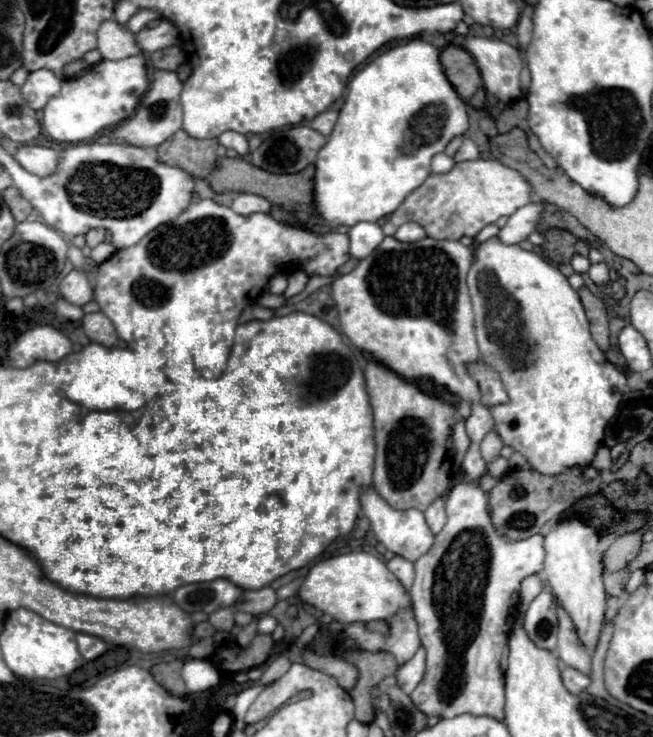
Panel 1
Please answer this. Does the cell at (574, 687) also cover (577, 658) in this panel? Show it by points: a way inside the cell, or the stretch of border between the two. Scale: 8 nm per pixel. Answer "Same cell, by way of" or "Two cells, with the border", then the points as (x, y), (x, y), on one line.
Two cells, with the border (566, 666), (571, 666), (572, 668), (576, 668), (576, 670), (579, 670), (580, 672), (589, 675)

